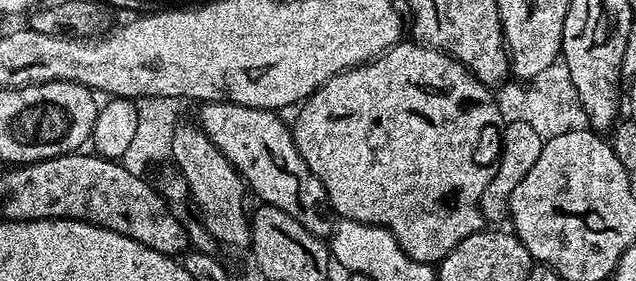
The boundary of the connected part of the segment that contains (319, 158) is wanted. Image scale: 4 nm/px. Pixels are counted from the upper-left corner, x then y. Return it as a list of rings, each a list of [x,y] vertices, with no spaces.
[[[401,41],[394,44],[385,55],[379,55],[377,59],[373,59],[371,63],[363,63],[360,67],[352,67],[348,71],[330,77],[330,81],[322,84],[299,108],[299,111],[300,116],[292,127],[296,148],[298,153],[302,153],[314,177],[322,181],[328,194],[328,202],[331,203],[333,212],[340,219],[353,219],[359,223],[385,227],[390,233],[394,233],[398,245],[411,259],[433,265],[439,264],[440,260],[446,257],[446,253],[450,253],[450,249],[458,245],[458,241],[481,230],[480,202],[486,185],[490,185],[490,177],[494,177],[496,164],[500,158],[502,120],[495,94],[452,55],[447,55],[445,51],[439,51],[433,47],[426,47],[423,43]]]

